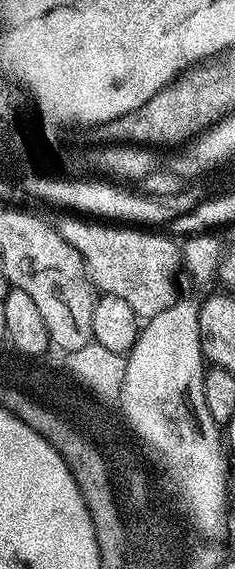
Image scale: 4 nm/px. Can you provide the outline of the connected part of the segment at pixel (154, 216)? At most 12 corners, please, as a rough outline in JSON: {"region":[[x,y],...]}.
{"region":[[29,181],[42,206],[137,227],[193,213],[193,191],[141,195],[104,185]]}

